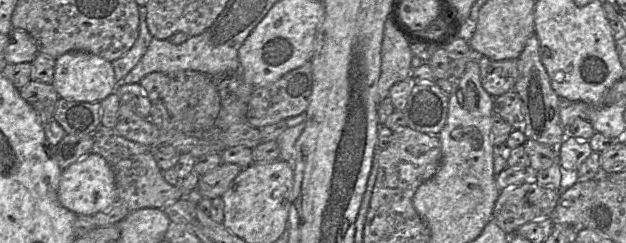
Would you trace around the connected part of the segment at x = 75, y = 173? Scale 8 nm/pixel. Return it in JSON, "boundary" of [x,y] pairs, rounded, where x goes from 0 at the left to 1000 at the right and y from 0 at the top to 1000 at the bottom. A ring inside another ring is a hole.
{"boundary":[[[147,626],[99,704],[91,802],[101,852],[121,885],[139,889],[171,860],[188,819],[177,691],[161,638]]]}

